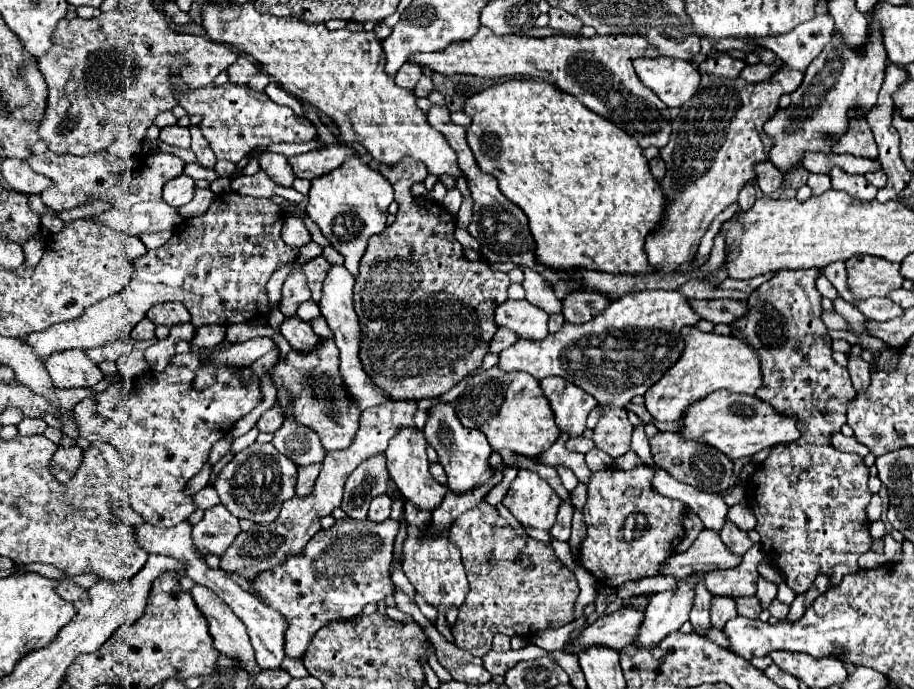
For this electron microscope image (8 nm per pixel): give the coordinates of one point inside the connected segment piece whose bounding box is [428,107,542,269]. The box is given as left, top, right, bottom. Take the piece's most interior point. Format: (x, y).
(500, 227)

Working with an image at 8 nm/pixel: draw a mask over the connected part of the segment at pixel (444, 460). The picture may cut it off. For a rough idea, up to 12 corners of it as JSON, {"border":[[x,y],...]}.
{"border":[[450,403],[428,409],[424,435],[464,493],[490,479],[492,449]]}

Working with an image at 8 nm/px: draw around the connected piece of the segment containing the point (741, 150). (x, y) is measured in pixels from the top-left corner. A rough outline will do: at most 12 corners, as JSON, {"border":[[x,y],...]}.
{"border":[[702,73],[660,157],[650,265],[676,271],[774,145],[764,123],[804,79]]}

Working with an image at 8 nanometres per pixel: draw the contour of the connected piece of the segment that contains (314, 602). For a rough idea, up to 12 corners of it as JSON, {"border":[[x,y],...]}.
{"border":[[342,519],[254,579],[286,655],[392,595],[398,521]]}

